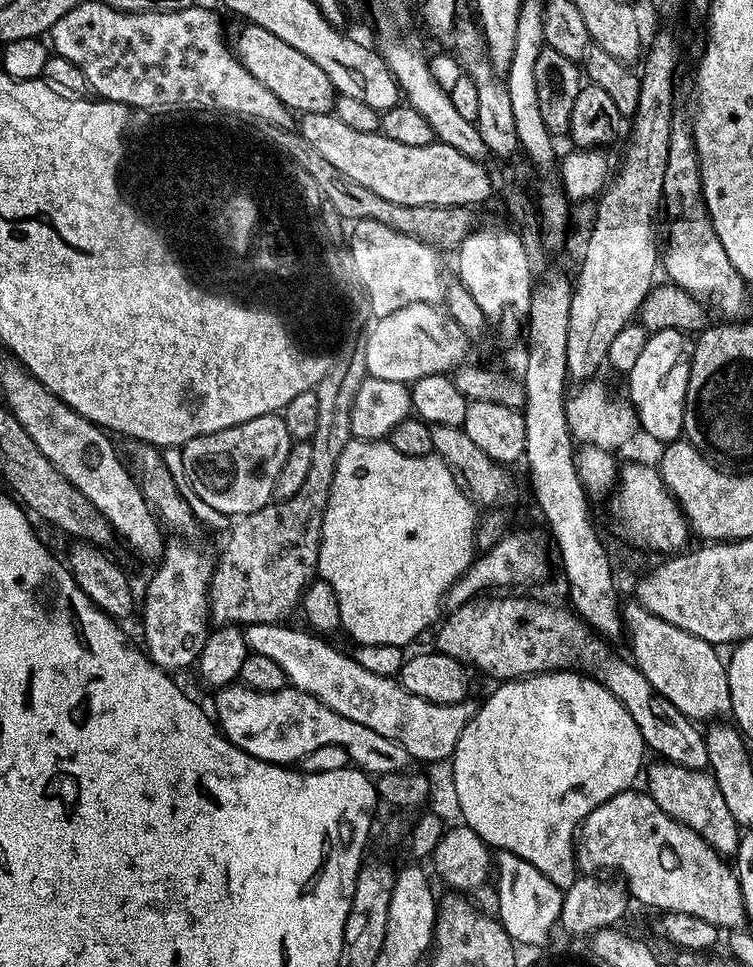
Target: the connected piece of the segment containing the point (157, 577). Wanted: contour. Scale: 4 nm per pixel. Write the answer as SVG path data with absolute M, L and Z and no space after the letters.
M172 538L164 545L164 551L155 565L156 573L144 588L144 644L150 659L169 674L177 674L183 668L191 669L200 656L202 646L210 631L208 589L212 587L214 556L203 552L196 544L187 544L187 539Z

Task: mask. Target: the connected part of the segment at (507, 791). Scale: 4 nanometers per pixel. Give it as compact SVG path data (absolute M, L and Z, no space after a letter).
M561 670L558 672L541 672L538 676L522 676L518 680L506 680L488 696L488 701L481 703L470 723L461 732L458 738L455 755L450 760L452 765L452 788L456 791L456 804L460 807L459 819L468 825L478 838L482 838L489 849L518 854L530 866L542 870L550 882L554 882L561 890L567 888L578 879L578 865L576 863L576 850L574 837L577 835L580 823L588 817L590 810L602 806L614 794L627 792L633 787L636 775L641 775L645 767L644 752L646 745L638 726L634 726L634 718L626 714L626 706L606 690L597 680L587 674L576 670Z

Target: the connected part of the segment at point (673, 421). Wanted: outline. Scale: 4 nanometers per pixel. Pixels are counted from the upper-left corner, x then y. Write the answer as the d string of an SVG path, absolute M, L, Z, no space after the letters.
M678 330L653 332L649 335L634 370L626 374L628 380L626 396L636 409L639 431L645 432L652 440L667 442L681 439L684 431L686 382L690 382L693 347L693 341Z

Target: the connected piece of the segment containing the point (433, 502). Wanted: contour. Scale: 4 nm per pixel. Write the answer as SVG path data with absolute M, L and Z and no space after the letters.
M351 440L346 450L342 450L342 458L338 458L338 470L334 470L334 486L330 486L330 498L322 522L322 539L316 567L319 579L332 586L334 594L337 595L338 606L341 608L340 628L348 631L358 643L369 644L372 648L400 648L403 644L418 639L432 623L435 625L441 619L444 596L448 593L449 586L465 572L478 555L477 519L477 505L462 487L452 467L442 457L433 454L422 458L410 458L406 454L398 454L398 450L394 450L394 446L390 446L384 440Z

